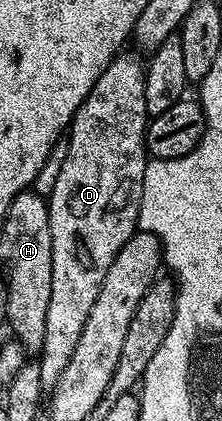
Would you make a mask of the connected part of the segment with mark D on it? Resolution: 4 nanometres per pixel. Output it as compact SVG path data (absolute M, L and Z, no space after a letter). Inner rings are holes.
M122 52L113 58L75 112L67 131L69 147L53 178L53 191L47 194L51 228L51 304L47 304L47 324L39 351L41 388L45 392L52 392L55 384L59 384L59 376L63 376L79 344L83 324L87 324L87 316L91 316L91 308L95 308L107 268L111 268L115 256L119 256L119 248L139 230L137 221L147 161L145 129L151 116L145 103L145 66L136 58L138 55L133 54Z

